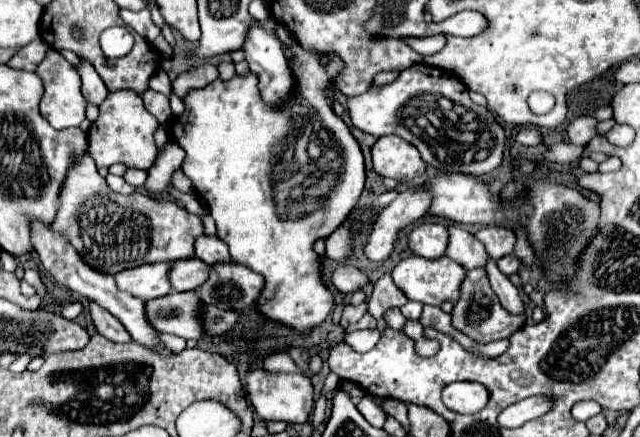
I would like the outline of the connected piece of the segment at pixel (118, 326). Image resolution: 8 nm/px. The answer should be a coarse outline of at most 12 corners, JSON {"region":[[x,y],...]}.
{"region":[[88,302],[98,334],[114,342],[130,342],[122,322],[108,310]]}

